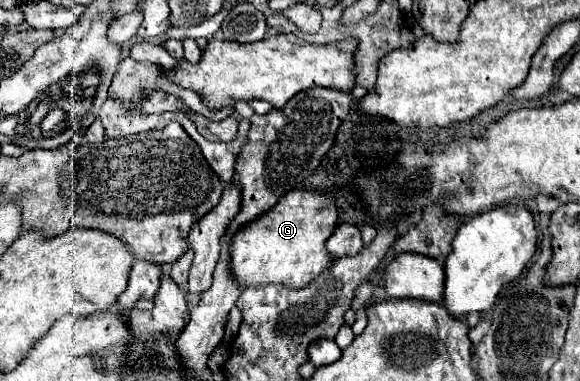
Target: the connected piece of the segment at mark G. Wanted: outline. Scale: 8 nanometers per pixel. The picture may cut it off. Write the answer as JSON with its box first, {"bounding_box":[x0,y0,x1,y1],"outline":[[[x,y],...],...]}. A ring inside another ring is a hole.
{"bounding_box":[232,189,338,289],"outline":[[[296,189],[284,195],[278,205],[244,225],[232,237],[232,273],[238,283],[242,287],[268,283],[284,283],[292,289],[306,287],[334,263],[334,257],[326,249],[326,241],[338,225],[338,215],[338,205],[324,193]]]}

